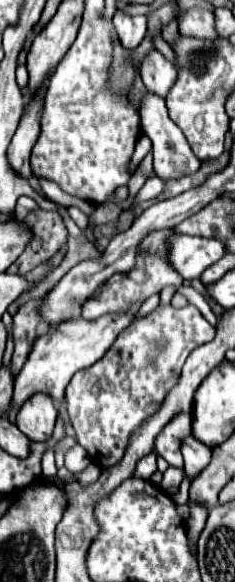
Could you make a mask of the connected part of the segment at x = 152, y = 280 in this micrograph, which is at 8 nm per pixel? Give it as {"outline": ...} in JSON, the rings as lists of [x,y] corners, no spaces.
{"outline":[[[174,229],[172,231],[158,231],[156,235],[148,235],[148,239],[144,239],[144,243],[140,245],[140,255],[138,255],[138,265],[136,265],[136,271],[130,271],[130,273],[114,273],[108,283],[104,283],[104,287],[100,287],[100,291],[96,291],[96,295],[92,295],[92,299],[84,305],[84,313],[82,317],[88,319],[88,321],[96,321],[98,317],[102,315],[108,315],[108,313],[126,313],[130,311],[130,307],[138,301],[146,301],[148,297],[160,293],[164,287],[168,285],[174,285],[178,293],[182,293],[188,303],[192,303],[194,307],[200,309],[200,313],[204,315],[204,319],[212,325],[216,325],[216,315],[212,313],[212,309],[208,307],[206,299],[194,291],[192,287],[184,287],[180,279],[180,275],[176,275],[176,271],[172,271],[172,267],[168,267],[168,263],[164,263],[164,239],[168,235],[174,235]]]}

